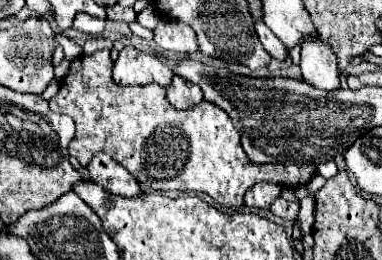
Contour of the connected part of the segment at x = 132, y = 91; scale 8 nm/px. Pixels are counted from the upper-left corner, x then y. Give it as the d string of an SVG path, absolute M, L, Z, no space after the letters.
M109 49L95 51L87 57L77 57L71 61L69 73L59 81L61 89L59 93L49 101L49 107L55 113L69 115L75 125L75 137L69 143L69 155L79 161L79 165L87 165L95 153L103 151L113 161L123 165L139 183L153 191L167 191L167 189L181 189L181 191L201 191L211 195L219 205L227 209L239 209L243 205L243 195L249 187L253 187L259 181L271 181L285 187L297 187L305 185L313 175L315 167L311 165L255 165L249 161L241 147L241 135L233 127L229 115L219 109L217 105L211 105L207 101L201 101L195 105L195 109L175 109L167 97L165 89L161 85L143 85L143 87L117 87L111 79L113 71L113 59L109 55Z

